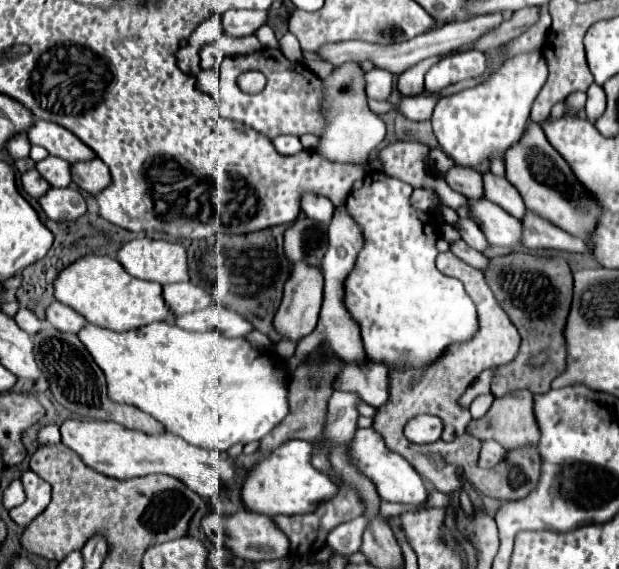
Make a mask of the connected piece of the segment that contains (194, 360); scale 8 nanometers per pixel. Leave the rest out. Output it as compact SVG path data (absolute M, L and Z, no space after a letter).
M157 322L157 324L147 324L145 328L133 330L133 332L113 332L107 328L97 328L93 324L87 324L79 334L81 342L87 346L87 350L91 352L91 356L95 358L95 362L99 364L99 368L105 372L107 376L107 388L109 388L109 400L117 402L117 404L129 404L149 416L153 416L155 420L159 420L171 434L187 440L189 444L197 444L201 448L207 450L217 450L217 452L227 452L233 444L249 444L249 442L257 442L263 436L267 436L277 424L281 424L285 420L285 416L291 412L289 410L289 372L287 372L287 364L285 360L279 360L271 350L259 350L255 346L249 344L249 340L245 338L227 338L221 332L189 332L183 328L177 328L177 324L173 322Z

